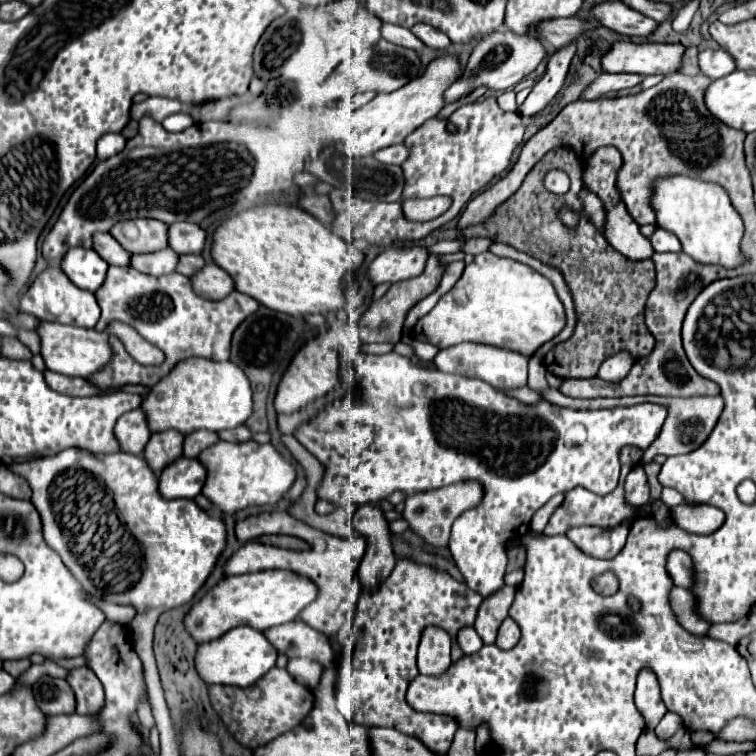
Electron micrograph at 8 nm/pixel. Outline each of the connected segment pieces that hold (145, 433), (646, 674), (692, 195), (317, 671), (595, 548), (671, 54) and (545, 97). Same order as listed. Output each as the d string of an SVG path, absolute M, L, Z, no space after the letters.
M142 408L130 410L116 422L116 438L120 438L120 448L128 450L132 454L142 454L144 446L150 440L150 428L148 418Z
M648 668L640 670L634 700L636 700L640 714L646 720L646 726L650 730L654 730L658 726L658 722L662 720L662 716L666 714L666 706L660 696L658 678L656 678L656 674L652 674L652 670L648 670Z
M686 176L662 178L654 184L652 206L656 210L656 224L676 234L684 252L696 262L720 264L726 268L738 268L746 262L746 256L740 250L744 234L742 218L720 186Z
M290 658L286 668L298 682L304 682L304 686L308 686L310 690L316 688L320 674L322 674L322 666L314 660L306 660L306 658Z
M626 524L616 528L580 526L568 530L566 536L592 558L614 558L626 542Z
M616 42L616 46L612 46L612 50L602 58L602 66L604 72L668 76L680 72L684 56L686 56L686 46L682 44Z
M568 44L568 46L562 46L560 50L556 50L550 56L546 74L536 82L536 86L532 88L530 96L526 98L526 102L518 108L520 116L532 118L532 116L542 112L552 102L552 98L564 86L564 80L566 80L566 74L568 74L568 68L570 68L570 60L572 60L574 52L576 52L576 44Z

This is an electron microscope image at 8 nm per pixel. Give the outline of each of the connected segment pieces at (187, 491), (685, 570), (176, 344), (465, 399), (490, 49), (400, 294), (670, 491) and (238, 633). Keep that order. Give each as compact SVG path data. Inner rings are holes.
M180 458L160 474L160 494L164 498L196 498L206 482L206 468L200 460Z
M674 550L666 563L666 569L675 586L690 590L694 586L694 562L688 552Z
M110 266L108 268L108 278L104 280L104 286L96 292L96 300L98 306L102 308L102 316L98 320L98 324L94 326L96 330L104 332L108 328L108 324L112 320L120 320L128 326L132 326L144 340L148 340L150 344L158 346L164 354L166 360L160 366L142 366L138 364L134 358L130 358L130 354L126 352L124 344L120 338L112 336L112 346L116 350L116 362L112 362L112 366L108 370L104 370L104 374L92 374L92 378L88 378L90 382L94 382L100 388L110 388L110 386L126 386L126 384L144 384L144 386L156 386L164 376L170 374L170 370L186 360L186 358L206 358L206 360L230 360L230 342L232 342L232 332L250 316L254 314L254 310L260 306L256 304L254 298L244 296L240 292L234 292L232 296L224 298L224 300L204 300L202 296L198 296L192 290L192 282L188 276L184 274L168 274L168 276L148 276L142 274L134 268L120 268L120 266Z
M362 352L354 360L354 372L358 386L344 400L324 408L316 420L306 422L296 432L298 442L326 466L318 498L326 498L338 506L346 506L350 502L360 506L382 500L394 490L402 490L410 496L414 492L448 486L458 480L480 480L484 484L484 498L478 508L456 518L448 546L466 586L484 598L504 586L506 542L528 532L530 518L540 506L544 506L552 496L564 494L574 486L584 486L600 496L610 494L620 476L620 450L628 444L646 450L660 434L668 416L666 406L650 402L610 410L568 410L546 400L536 406L526 406L504 392L494 390L484 380L444 374L440 370L428 372L396 352L382 356ZM574 426L584 428L582 440L574 440ZM338 452L342 452L350 462L350 476L348 470L340 466ZM334 484L342 486L342 496L334 494Z
M498 30L496 34L488 34L488 38L482 38L478 42L478 46L472 50L470 60L464 68L464 74L446 88L444 102L446 104L458 102L464 96L468 96L470 92L478 90L480 86L484 86L488 90L494 90L494 92L514 88L520 80L524 80L538 66L538 62L544 56L546 56L546 48L540 40L518 38L518 34L512 34L508 30Z
M430 254L426 270L420 276L392 284L390 290L380 300L372 302L372 306L360 318L360 336L362 336L362 340L364 342L392 342L392 344L396 344L402 336L402 328L404 328L404 320L406 320L408 312L422 298L426 298L428 294L432 294L438 288L444 270L446 270L446 264L440 260L440 254Z
M668 487L663 488L660 499L668 508L674 508L674 506L678 506L678 504L684 502L684 498L678 494L678 490Z
M238 626L228 630L222 638L200 644L196 652L196 670L200 678L208 684L230 684L230 686L252 686L256 684L270 668L276 664L276 648L264 638L260 630L248 628L248 626Z

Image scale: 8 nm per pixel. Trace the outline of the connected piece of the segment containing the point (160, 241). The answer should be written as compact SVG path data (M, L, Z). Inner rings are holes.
M126 220L110 232L132 254L148 254L168 248L168 224L160 220Z

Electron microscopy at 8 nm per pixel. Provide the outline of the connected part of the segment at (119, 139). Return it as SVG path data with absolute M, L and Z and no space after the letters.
M104 134L100 140L98 140L98 160L106 160L118 152L122 152L126 146L126 138L122 134Z

